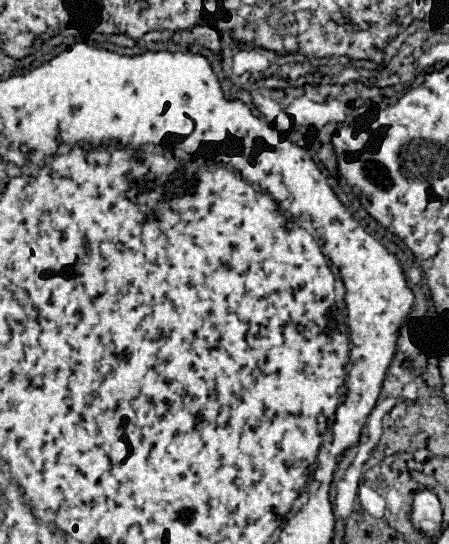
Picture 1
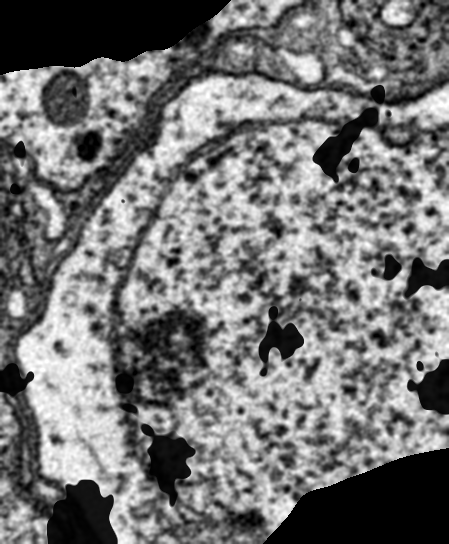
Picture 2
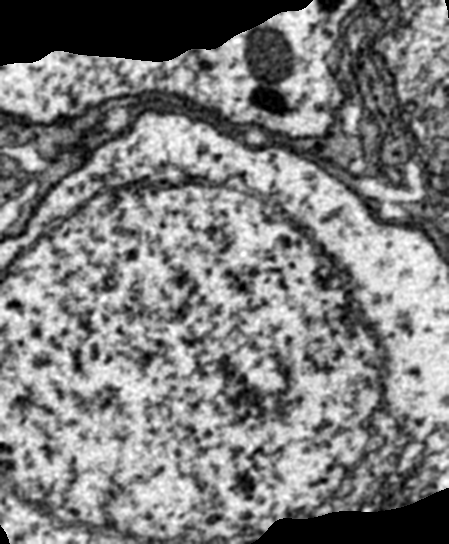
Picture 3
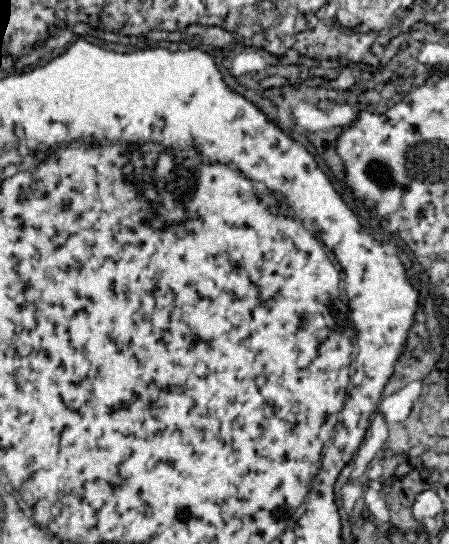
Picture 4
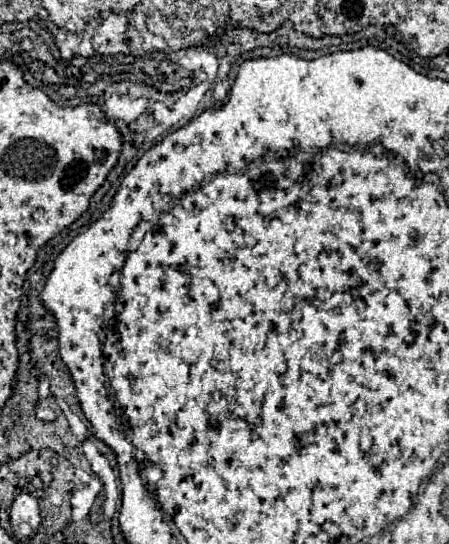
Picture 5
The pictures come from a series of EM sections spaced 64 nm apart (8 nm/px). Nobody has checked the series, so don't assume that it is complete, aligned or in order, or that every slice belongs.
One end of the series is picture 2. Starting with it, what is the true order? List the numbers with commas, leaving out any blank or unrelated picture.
2, 4, 1, 5, 3

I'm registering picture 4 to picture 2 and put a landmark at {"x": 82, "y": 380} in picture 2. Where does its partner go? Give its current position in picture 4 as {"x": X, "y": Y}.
{"x": 158, "y": 106}

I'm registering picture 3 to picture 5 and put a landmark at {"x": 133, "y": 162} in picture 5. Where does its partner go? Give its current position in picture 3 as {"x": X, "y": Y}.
{"x": 298, "y": 151}

